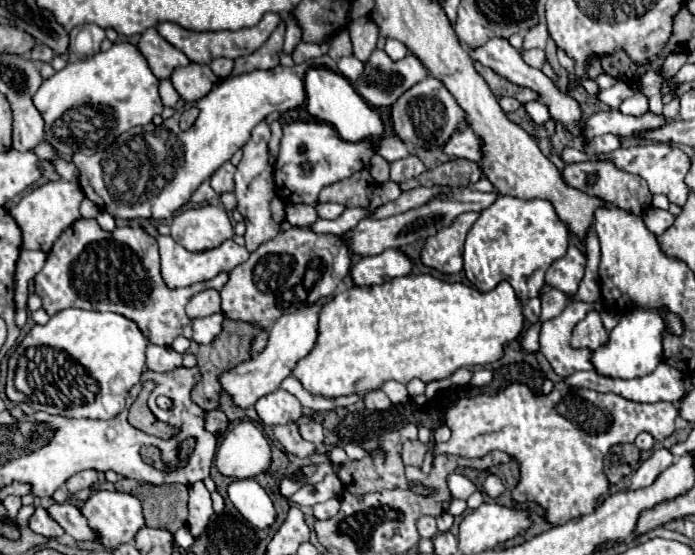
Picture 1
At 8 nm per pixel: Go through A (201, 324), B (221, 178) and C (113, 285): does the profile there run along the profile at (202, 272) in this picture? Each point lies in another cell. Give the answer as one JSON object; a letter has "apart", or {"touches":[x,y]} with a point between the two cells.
{"A":"apart","B":"apart","C":{"touches":[182,286]}}

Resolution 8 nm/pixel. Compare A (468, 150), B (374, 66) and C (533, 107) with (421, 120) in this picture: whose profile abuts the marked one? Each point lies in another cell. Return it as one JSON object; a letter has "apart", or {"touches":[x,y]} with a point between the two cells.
{"A":{"touches":[453,135]},"B":{"touches":[409,89]},"C":"apart"}

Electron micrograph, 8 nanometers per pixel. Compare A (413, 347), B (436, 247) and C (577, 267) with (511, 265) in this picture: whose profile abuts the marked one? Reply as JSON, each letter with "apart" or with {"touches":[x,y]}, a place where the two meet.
{"A":{"touches":[495,286]},"B":{"touches":[464,242]},"C":{"touches":[553,262]}}

